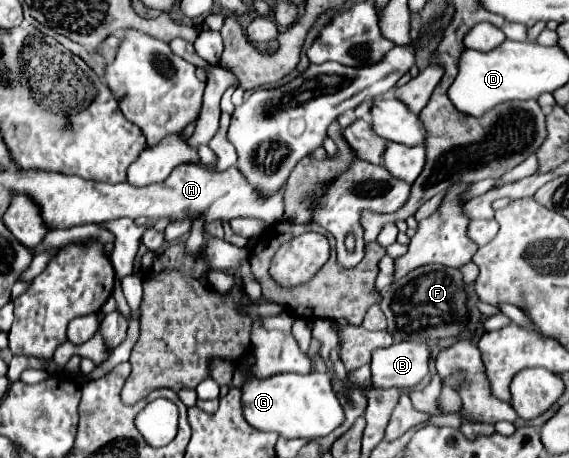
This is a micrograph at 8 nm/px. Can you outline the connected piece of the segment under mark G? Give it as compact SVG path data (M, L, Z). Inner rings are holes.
M277 374L267 380L251 378L243 386L245 420L259 430L271 430L285 438L325 438L345 422L343 406L331 390L329 374Z

